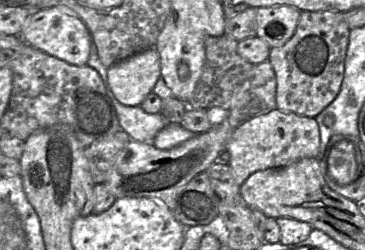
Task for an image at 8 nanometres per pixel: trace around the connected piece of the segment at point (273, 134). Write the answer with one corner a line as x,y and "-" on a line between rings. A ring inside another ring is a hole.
276,108
249,118
234,129
226,144
228,165
237,185
241,186
254,172
285,167
304,158
317,158
320,144
319,124
315,118

